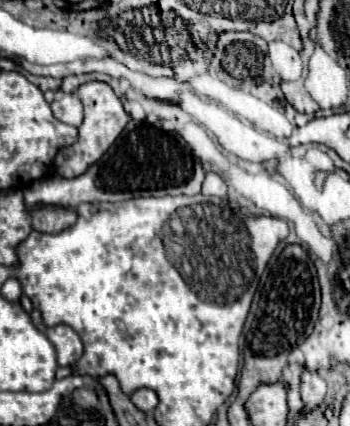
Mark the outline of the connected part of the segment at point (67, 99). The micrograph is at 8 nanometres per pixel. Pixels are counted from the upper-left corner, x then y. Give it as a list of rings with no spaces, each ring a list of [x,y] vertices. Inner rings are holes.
[[[59,94],[51,104],[53,116],[65,124],[79,126],[83,122],[83,106],[75,94]]]

